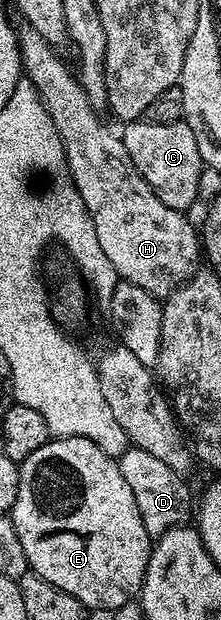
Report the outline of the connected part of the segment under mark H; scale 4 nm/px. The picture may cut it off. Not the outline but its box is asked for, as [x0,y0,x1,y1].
[19,27,200,297]

